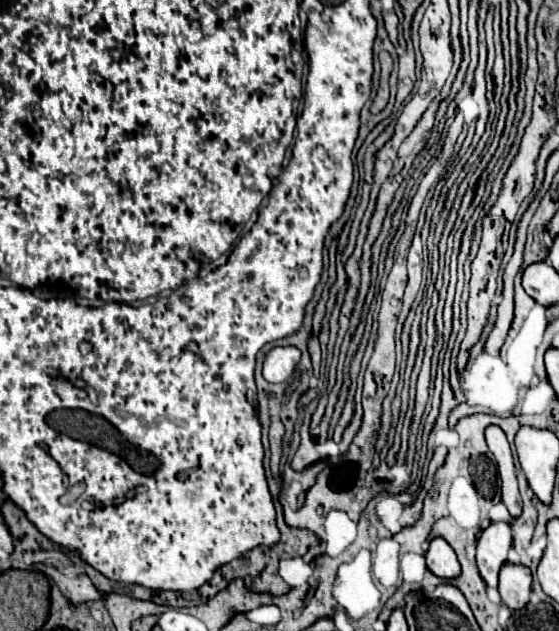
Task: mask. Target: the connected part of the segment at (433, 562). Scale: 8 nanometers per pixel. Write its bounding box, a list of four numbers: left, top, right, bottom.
[425,537,461,579]

